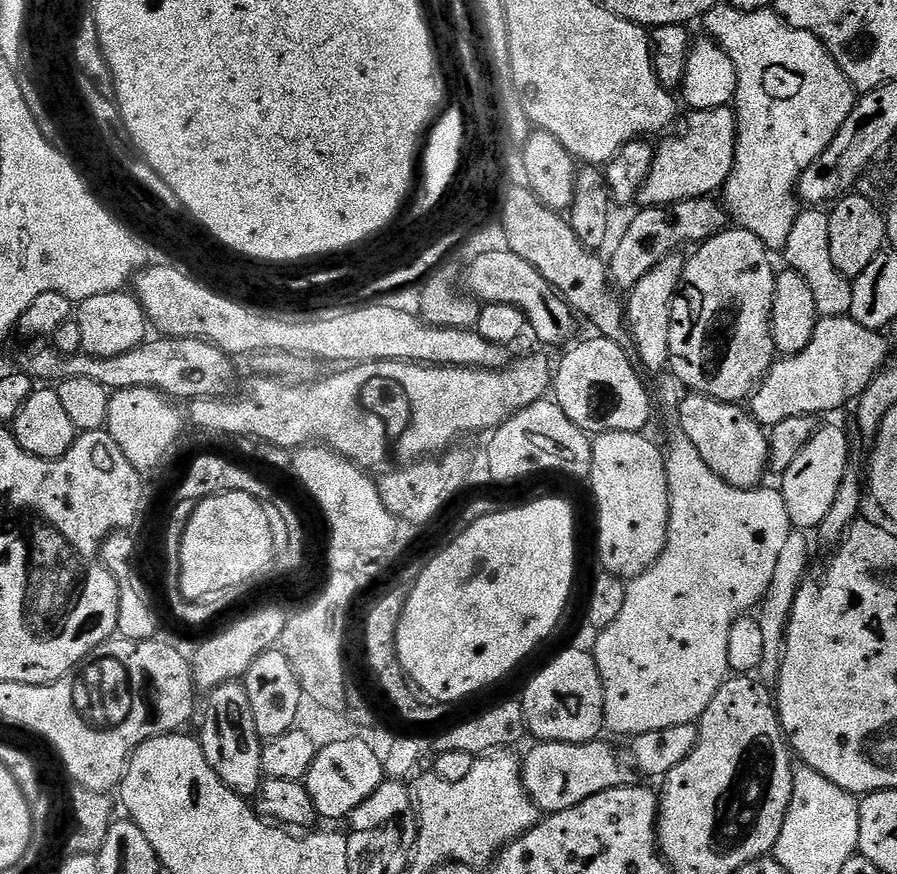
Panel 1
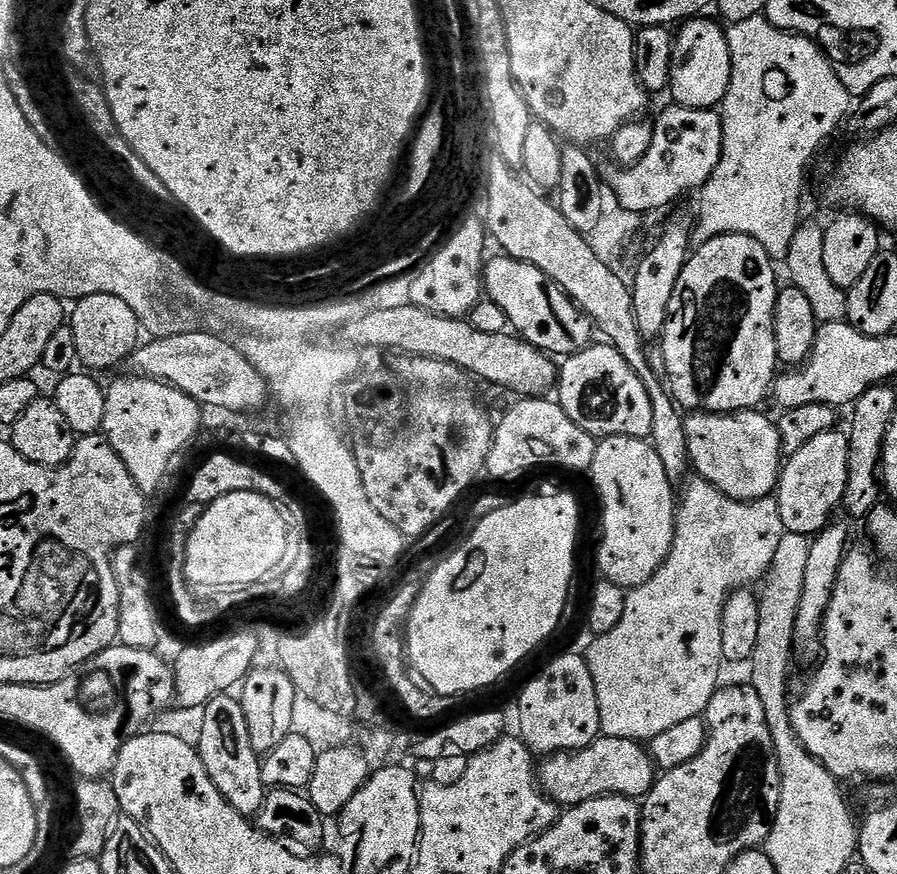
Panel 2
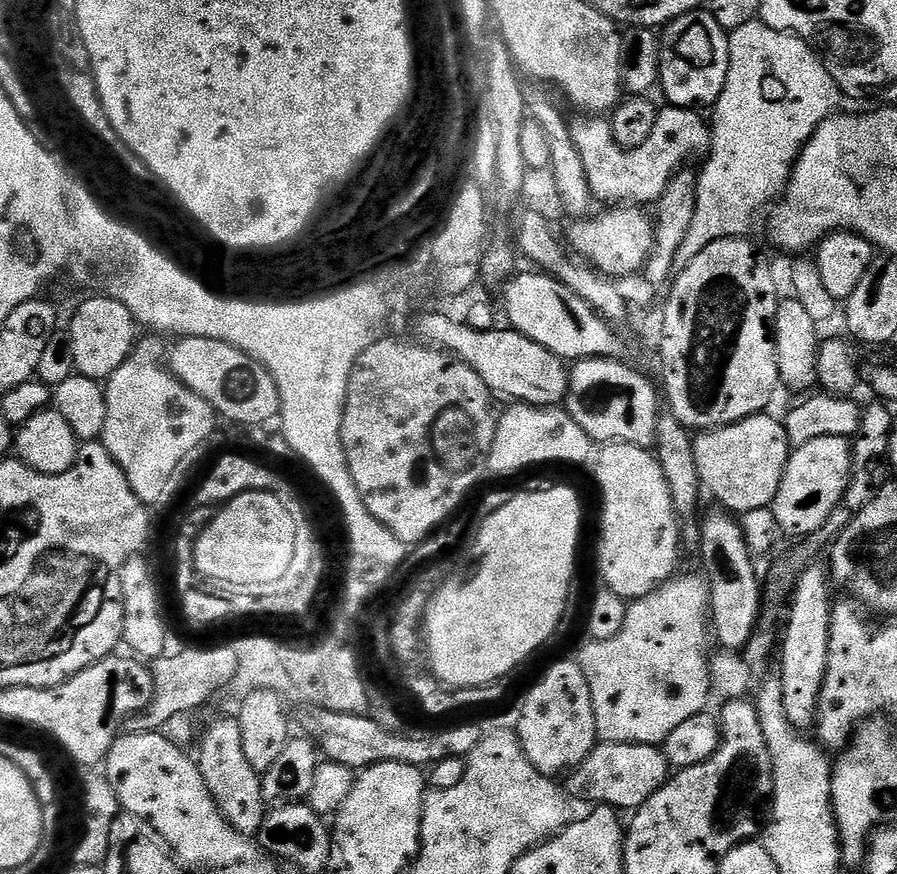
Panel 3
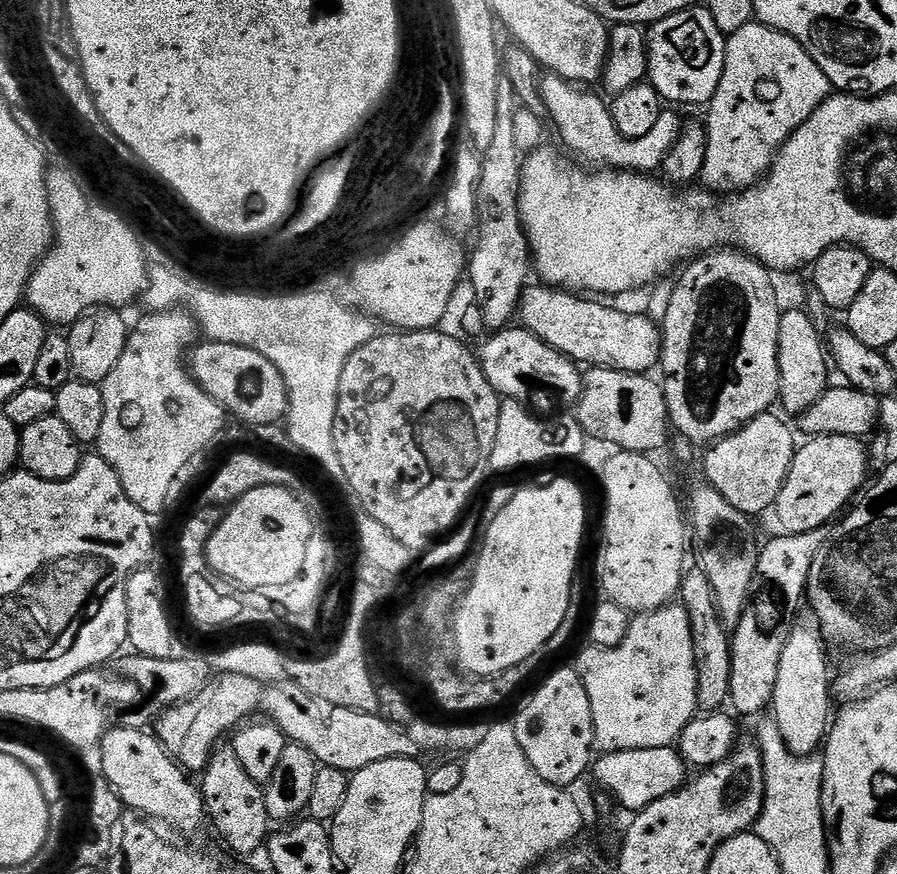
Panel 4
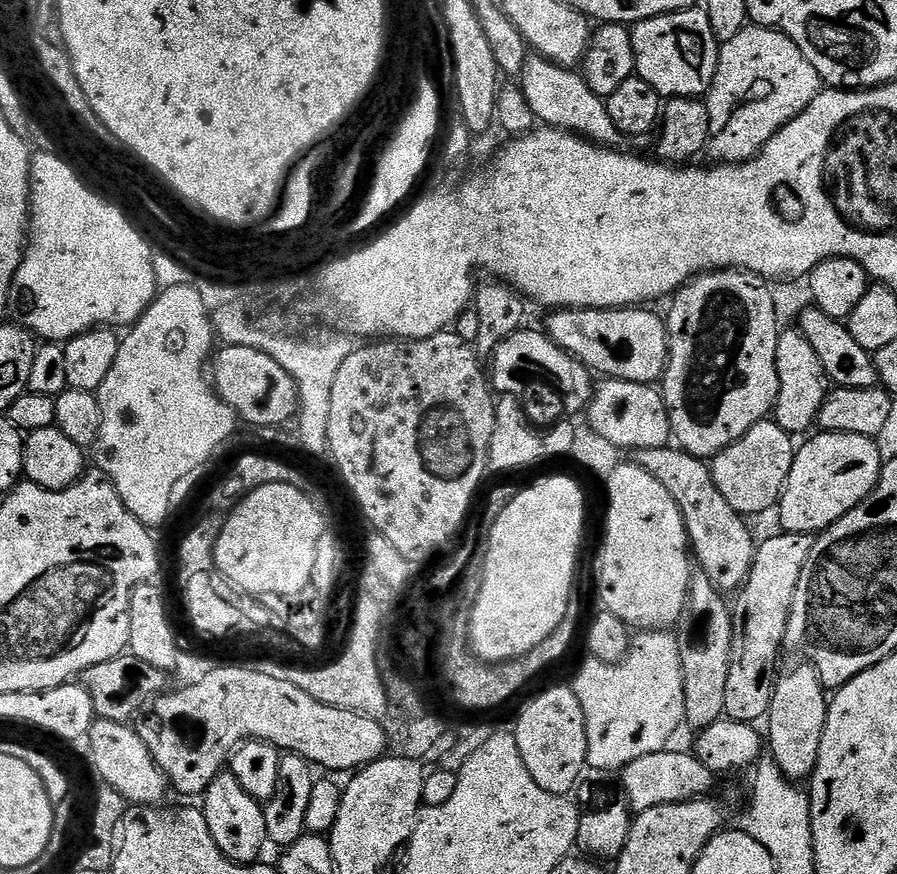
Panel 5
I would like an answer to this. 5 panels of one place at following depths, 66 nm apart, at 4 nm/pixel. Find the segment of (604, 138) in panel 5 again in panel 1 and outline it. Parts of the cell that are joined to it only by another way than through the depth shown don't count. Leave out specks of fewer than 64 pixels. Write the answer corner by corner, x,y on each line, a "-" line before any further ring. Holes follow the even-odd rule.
731,107
727,108
715,108
714,110
702,110
701,112
692,110
687,113
688,121
684,124
684,129
681,130
680,136
672,136
668,134
655,145
656,157
652,163
652,172
646,178
643,186
640,188
640,194
638,197
639,203
646,208
661,208
664,204
677,204
683,200
693,200
694,198
702,198
703,196
712,196
719,193
723,189
724,185
728,183
729,176
732,175
732,159
736,153
736,114

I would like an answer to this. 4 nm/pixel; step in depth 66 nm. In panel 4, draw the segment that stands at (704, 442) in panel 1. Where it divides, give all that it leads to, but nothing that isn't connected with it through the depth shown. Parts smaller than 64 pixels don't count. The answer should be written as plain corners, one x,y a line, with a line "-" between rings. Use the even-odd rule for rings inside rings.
772,410
764,412
758,418
751,420
746,427
739,428
729,436
723,436
705,451
708,453
704,456
703,479
712,484
714,490
718,490
718,494
722,494
722,498
726,498
726,502
730,502
736,511
749,518
756,518
759,512
764,512
767,508
769,511
775,505
798,451
797,433
794,428
792,433
791,426
787,424
789,421
783,415
775,416
774,413

